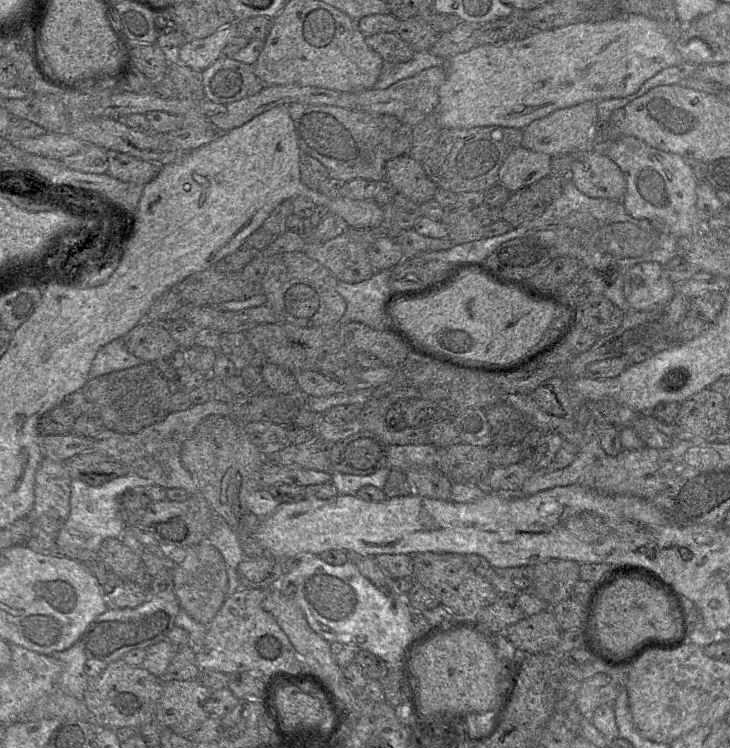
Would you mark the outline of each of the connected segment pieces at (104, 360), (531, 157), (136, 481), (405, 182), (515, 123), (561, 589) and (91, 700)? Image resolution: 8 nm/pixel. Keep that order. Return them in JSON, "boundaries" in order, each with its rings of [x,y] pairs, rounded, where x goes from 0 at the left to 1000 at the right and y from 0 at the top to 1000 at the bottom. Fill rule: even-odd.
{"boundaries":[[[[160,452],[136,465],[126,483],[121,505],[127,507],[141,500],[195,485],[199,485],[199,483],[181,475],[173,467],[168,453]]],[[[711,195],[690,214],[682,242],[700,258],[705,257],[753,234],[755,215],[751,206]]],[[[186,634],[158,638],[137,648],[123,648],[108,640],[99,640],[96,644],[96,684],[75,721],[78,738],[89,743],[96,743],[97,737],[107,735],[134,738],[144,722],[164,721],[170,707],[170,697],[166,691],[166,662],[184,651],[208,648],[214,647],[207,640]]],[[[559,206],[545,209],[529,218],[527,239],[538,247],[545,259],[555,262],[573,274],[595,266],[599,253],[597,246],[586,237],[579,222]]],[[[845,19],[823,29],[795,29],[755,40],[733,40],[721,49],[690,57],[652,60],[647,66],[618,75],[611,80],[612,102],[600,120],[601,136],[596,144],[600,166],[607,171],[647,171],[658,168],[686,168],[718,172],[729,162],[744,158],[756,150],[778,144],[803,135],[819,136],[837,131],[853,131],[871,124],[879,112],[903,95],[937,84],[925,63],[925,55],[912,48],[899,27],[878,19]]],[[[753,747],[730,758],[730,787],[752,811],[779,801],[792,775],[795,775],[795,754],[784,749]]],[[[167,881],[152,885],[132,906],[123,908],[114,939],[129,959],[133,973],[192,973],[211,963],[214,945],[223,925],[223,910],[193,890],[179,890]]]]}

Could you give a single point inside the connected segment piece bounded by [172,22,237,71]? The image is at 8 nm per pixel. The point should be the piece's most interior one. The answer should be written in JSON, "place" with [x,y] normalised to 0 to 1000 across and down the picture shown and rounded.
{"place":[271,72]}

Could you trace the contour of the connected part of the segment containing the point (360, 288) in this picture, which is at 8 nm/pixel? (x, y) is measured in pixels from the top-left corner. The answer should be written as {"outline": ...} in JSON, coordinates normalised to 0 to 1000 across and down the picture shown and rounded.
{"outline":[[[536,361],[515,362],[505,373],[490,378],[463,376],[460,388],[474,404],[467,432],[496,432],[523,441],[523,405],[533,390]]]}

